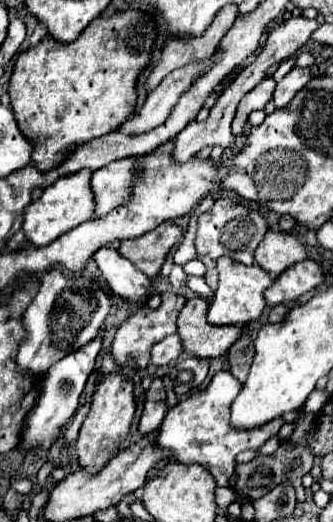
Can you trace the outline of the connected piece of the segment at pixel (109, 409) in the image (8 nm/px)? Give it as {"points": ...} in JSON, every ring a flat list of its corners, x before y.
{"points":[[103,374,95,394,91,410,81,426,79,438,75,442,75,454,81,468,89,474,101,472,111,458,119,454,121,442,127,438,131,422,135,416,135,396,133,396,133,382,125,380,121,374]]}

